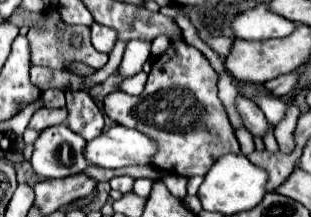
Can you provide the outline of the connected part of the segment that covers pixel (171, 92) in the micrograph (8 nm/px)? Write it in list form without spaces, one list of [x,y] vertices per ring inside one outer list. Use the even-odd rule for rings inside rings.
[[[176,34],[170,38],[168,50],[160,58],[154,58],[144,92],[140,96],[130,96],[130,94],[116,90],[104,98],[104,112],[116,124],[122,124],[126,128],[134,128],[158,144],[158,152],[150,160],[150,164],[154,168],[168,172],[168,174],[180,174],[186,178],[204,176],[220,156],[224,156],[228,152],[240,154],[240,144],[236,140],[234,128],[228,120],[228,114],[218,98],[216,84],[218,84],[218,74],[214,72],[214,68],[206,60],[206,56],[198,48],[188,44],[182,34],[180,36]]]

